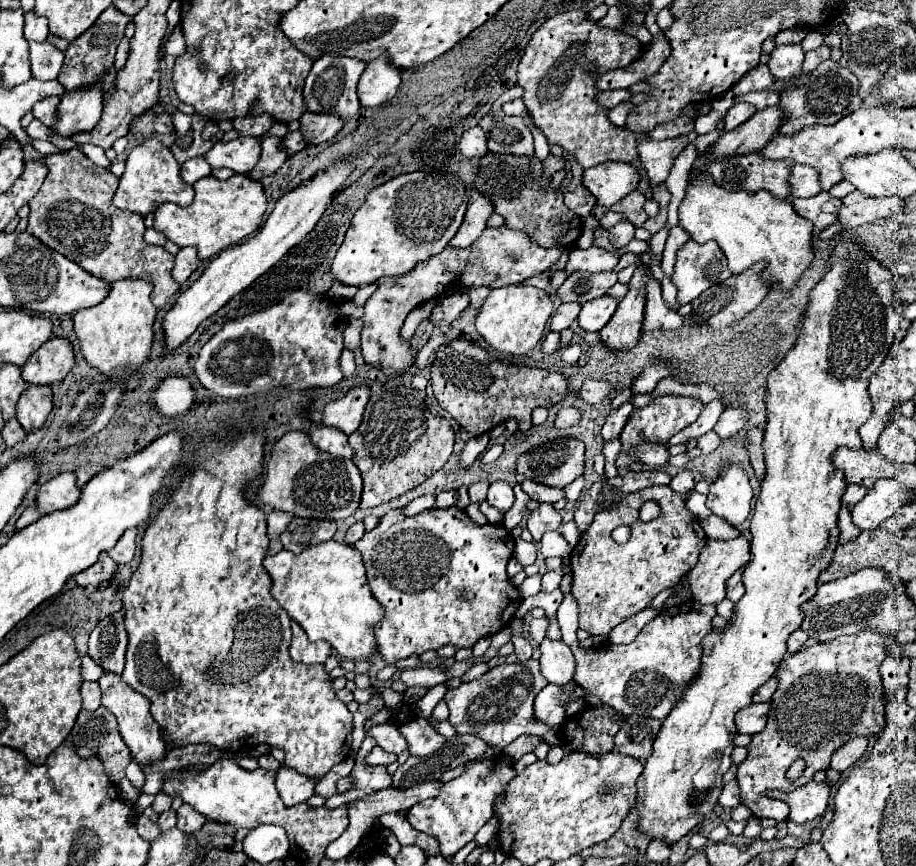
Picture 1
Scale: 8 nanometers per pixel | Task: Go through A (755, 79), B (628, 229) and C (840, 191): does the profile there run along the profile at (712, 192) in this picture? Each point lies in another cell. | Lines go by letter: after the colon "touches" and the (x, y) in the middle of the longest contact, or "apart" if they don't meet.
A: apart
B: apart
C: apart

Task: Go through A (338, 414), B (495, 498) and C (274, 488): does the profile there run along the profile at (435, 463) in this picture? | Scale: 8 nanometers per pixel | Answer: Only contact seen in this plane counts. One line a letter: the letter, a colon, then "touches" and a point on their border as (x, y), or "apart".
A: touches (362, 414)
B: apart
C: touches (361, 480)

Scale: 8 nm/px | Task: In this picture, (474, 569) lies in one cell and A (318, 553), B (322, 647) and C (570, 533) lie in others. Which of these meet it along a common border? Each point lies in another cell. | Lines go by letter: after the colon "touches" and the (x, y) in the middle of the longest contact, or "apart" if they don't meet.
A: touches (372, 595)
B: apart
C: apart

